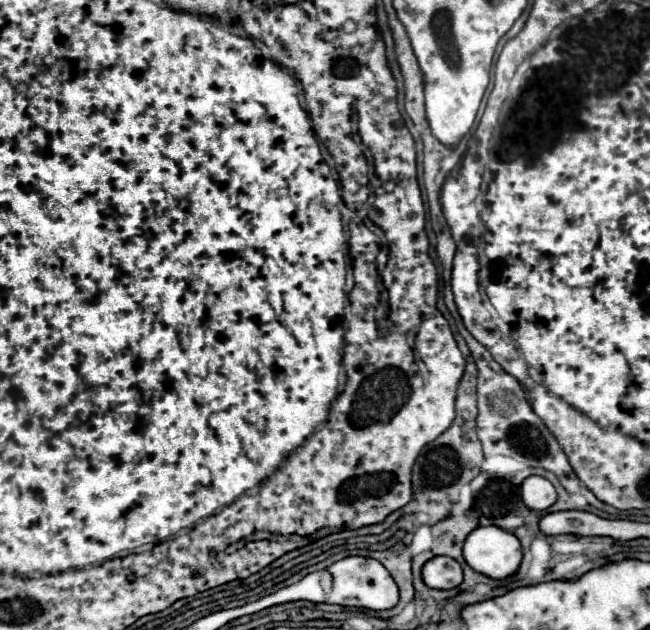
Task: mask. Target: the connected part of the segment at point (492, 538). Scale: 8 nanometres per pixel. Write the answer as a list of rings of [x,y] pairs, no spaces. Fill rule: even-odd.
[[[495,525],[475,529],[463,545],[463,557],[471,569],[491,579],[507,579],[521,565],[521,543],[513,533]]]

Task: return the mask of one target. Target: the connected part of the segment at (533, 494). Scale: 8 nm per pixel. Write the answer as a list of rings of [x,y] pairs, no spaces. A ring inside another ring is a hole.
[[[527,477],[521,485],[523,503],[533,511],[545,511],[557,501],[555,487],[545,477]]]

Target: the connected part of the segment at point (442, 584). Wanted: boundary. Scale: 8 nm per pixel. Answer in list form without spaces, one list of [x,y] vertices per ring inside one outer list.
[[[433,557],[423,567],[423,581],[431,589],[455,589],[463,581],[463,571],[451,557]]]

